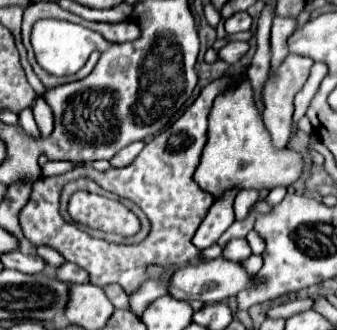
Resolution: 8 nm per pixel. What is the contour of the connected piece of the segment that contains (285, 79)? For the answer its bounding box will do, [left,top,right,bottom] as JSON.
[262,54,314,148]

